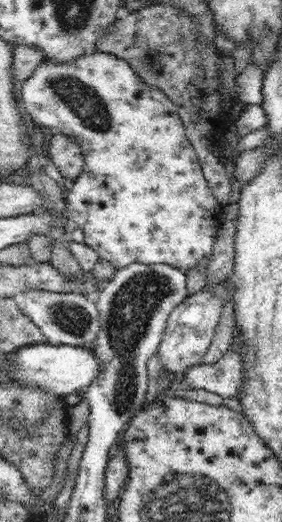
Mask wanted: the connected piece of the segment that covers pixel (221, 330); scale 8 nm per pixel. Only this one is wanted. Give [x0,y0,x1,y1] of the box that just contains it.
[199,300,237,364]

